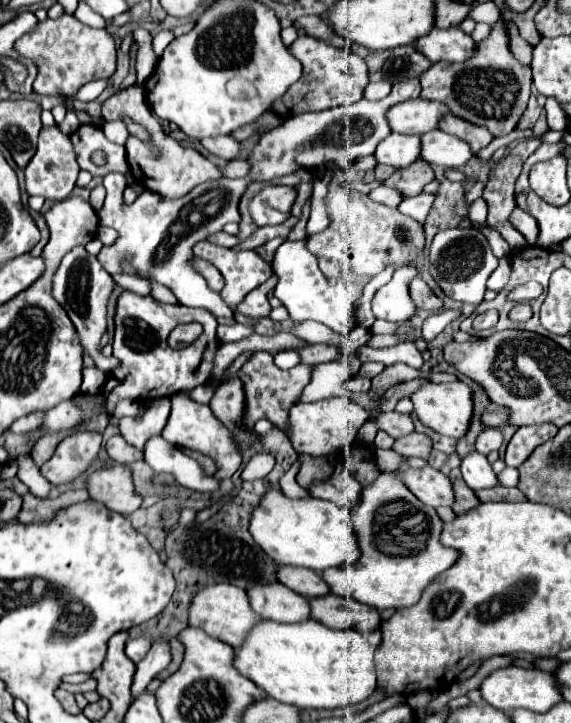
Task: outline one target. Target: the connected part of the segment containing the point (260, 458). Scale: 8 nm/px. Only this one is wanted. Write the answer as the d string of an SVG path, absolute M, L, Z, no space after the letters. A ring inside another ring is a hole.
M261 452L261 454L255 454L247 466L243 468L243 474L241 478L243 480L257 480L257 478L265 478L275 466L275 458L273 454L267 454L267 452Z

